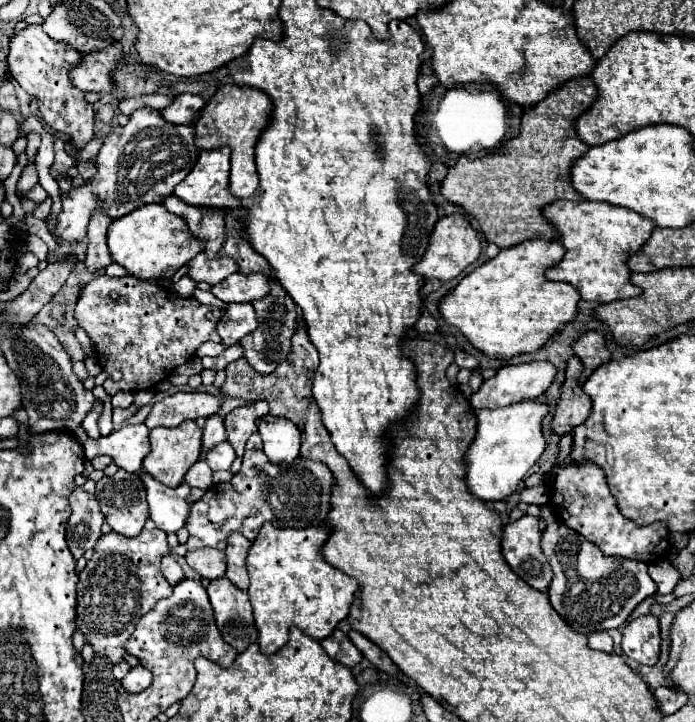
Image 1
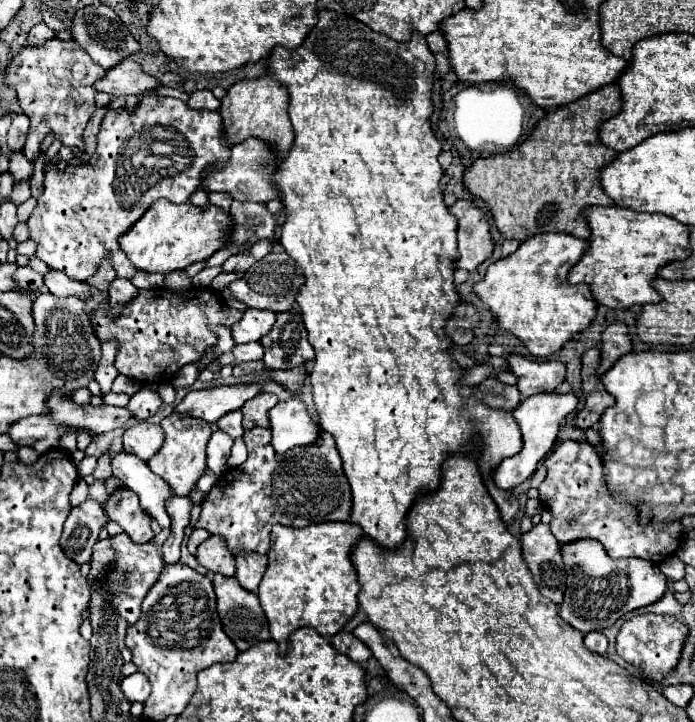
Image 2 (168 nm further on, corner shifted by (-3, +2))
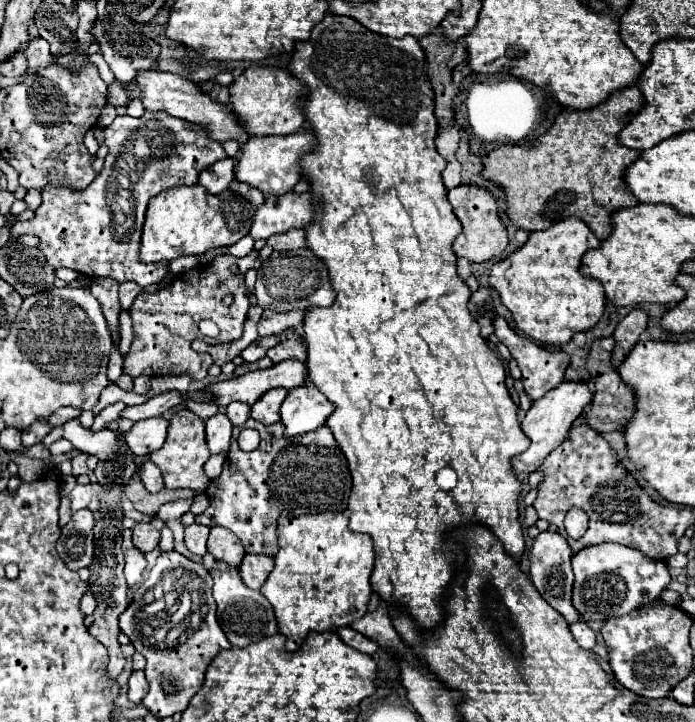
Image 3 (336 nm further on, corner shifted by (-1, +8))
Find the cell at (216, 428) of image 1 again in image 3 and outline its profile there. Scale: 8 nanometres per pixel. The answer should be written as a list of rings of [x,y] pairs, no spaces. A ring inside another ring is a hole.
[[[232,402],[230,406],[226,406],[226,418],[230,418],[234,426],[242,426],[248,420],[248,414],[250,406],[246,406],[244,402]]]

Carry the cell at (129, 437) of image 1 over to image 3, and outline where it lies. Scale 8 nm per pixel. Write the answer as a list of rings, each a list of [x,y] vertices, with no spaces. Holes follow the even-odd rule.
[[[146,418],[142,422],[136,422],[130,432],[126,432],[124,440],[128,448],[136,456],[148,456],[150,452],[162,448],[166,440],[166,430],[168,430],[168,420],[164,418]]]

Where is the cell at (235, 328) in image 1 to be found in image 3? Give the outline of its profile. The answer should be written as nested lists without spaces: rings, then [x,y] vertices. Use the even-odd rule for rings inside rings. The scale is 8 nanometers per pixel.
[[[264,310],[260,322],[258,322],[258,334],[260,336],[272,336],[278,334],[282,330],[286,330],[288,326],[298,328],[302,324],[304,312],[302,310],[290,310],[290,312],[272,312],[272,310]]]

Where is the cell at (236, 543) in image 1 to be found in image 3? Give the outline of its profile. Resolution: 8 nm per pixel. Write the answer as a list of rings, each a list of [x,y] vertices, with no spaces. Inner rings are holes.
[[[246,554],[242,564],[238,566],[240,576],[244,580],[244,584],[252,590],[260,590],[260,586],[264,584],[264,580],[268,578],[270,570],[272,570],[274,562],[272,556],[262,556],[262,554]]]

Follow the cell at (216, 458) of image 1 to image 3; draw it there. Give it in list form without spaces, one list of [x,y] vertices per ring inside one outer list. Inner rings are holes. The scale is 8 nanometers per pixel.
[[[224,414],[206,420],[206,442],[212,454],[228,454],[232,438],[232,424]]]

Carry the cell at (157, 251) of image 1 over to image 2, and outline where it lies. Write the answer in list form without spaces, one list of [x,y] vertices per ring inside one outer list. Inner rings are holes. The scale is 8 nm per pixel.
[[[156,200],[140,222],[120,238],[120,246],[138,270],[168,274],[174,270],[184,270],[194,262],[208,260],[226,244],[232,234],[232,224],[234,220],[230,212],[218,206],[198,208],[192,202],[172,204],[168,200]]]

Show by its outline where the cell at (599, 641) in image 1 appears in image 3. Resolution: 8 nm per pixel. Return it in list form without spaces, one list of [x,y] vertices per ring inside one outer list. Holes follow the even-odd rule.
[[[574,622],[574,624],[570,624],[570,632],[572,632],[572,636],[576,638],[576,642],[582,646],[582,648],[586,648],[586,650],[592,650],[594,646],[596,646],[596,634],[592,632],[592,628],[586,624],[586,622]]]

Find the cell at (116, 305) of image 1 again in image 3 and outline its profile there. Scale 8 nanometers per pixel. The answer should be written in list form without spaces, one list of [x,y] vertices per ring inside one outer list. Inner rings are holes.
[[[252,250],[244,258],[234,258],[228,254],[216,256],[214,264],[204,264],[194,270],[188,270],[174,278],[174,282],[158,292],[140,292],[132,304],[130,318],[134,324],[134,340],[130,346],[130,352],[124,356],[122,370],[130,374],[132,378],[138,378],[140,374],[148,376],[164,376],[164,374],[184,374],[188,372],[194,380],[202,380],[208,374],[208,368],[212,364],[210,354],[200,354],[192,350],[192,340],[200,338],[208,344],[220,344],[238,340],[244,332],[246,312],[250,308],[250,300],[246,298],[246,286],[242,276],[234,276],[232,268],[238,268],[240,274],[244,274],[248,268],[256,264],[258,252]],[[226,294],[234,296],[234,302],[230,306],[224,306],[222,298]],[[200,320],[212,320],[220,328],[218,338],[206,338],[198,330]]]

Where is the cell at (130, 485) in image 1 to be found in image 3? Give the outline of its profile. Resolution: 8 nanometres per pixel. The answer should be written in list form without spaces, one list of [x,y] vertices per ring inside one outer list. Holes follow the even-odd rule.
[[[136,522],[136,526],[132,528],[132,540],[136,548],[140,548],[142,552],[150,552],[158,546],[160,532],[150,522]]]

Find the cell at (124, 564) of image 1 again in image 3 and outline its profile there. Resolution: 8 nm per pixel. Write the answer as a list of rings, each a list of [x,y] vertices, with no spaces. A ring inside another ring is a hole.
[[[124,530],[124,560],[126,560],[126,578],[128,578],[128,586],[134,588],[136,584],[142,582],[142,574],[146,572],[146,558],[142,554],[142,550],[138,550],[134,544],[132,544],[132,532],[130,530]]]

